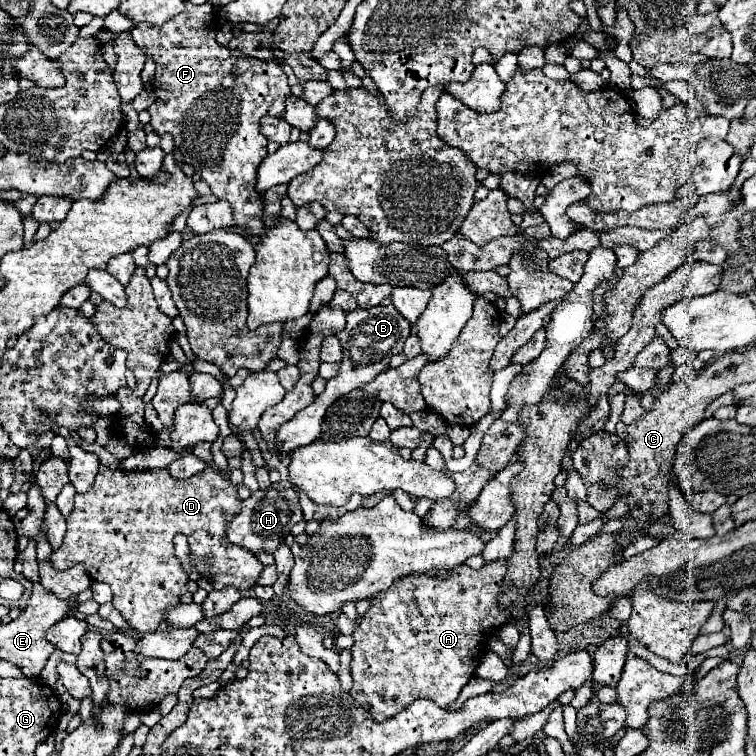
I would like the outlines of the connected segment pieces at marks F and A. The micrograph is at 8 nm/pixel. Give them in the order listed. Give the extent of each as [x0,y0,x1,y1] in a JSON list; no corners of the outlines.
[[132,3,290,239],[348,559,512,723]]

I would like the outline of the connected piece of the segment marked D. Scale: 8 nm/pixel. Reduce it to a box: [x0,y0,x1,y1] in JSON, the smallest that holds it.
[50,465,264,633]

